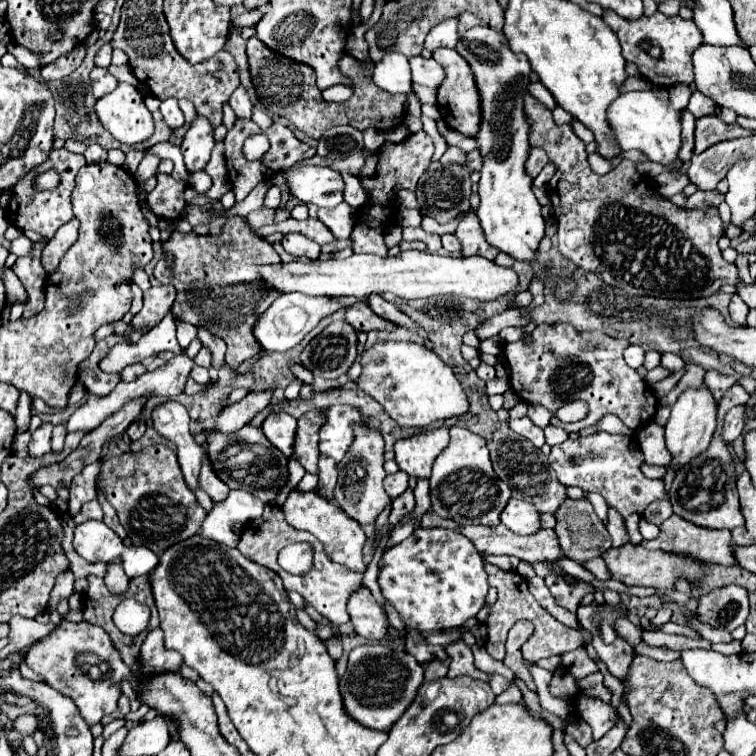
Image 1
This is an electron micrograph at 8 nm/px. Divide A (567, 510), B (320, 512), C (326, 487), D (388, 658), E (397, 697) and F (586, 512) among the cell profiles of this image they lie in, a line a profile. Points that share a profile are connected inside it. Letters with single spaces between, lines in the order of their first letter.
A F
B
C
D E

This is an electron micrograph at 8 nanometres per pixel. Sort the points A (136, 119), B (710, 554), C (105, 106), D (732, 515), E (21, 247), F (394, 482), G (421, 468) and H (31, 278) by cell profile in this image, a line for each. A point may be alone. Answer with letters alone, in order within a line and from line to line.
A C
B
D
E
F
G
H

